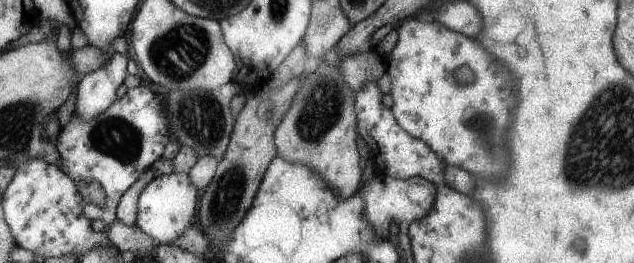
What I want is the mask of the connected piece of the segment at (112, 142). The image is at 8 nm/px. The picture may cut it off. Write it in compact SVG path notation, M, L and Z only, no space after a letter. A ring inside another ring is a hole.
M143 82L132 90L116 98L107 110L96 114L95 118L84 120L80 114L72 112L69 122L58 130L55 146L63 160L61 170L72 180L98 182L104 190L105 200L102 206L84 204L82 214L86 220L99 220L104 225L114 223L116 202L124 190L156 160L160 158L168 142L167 116L162 112L160 100L156 94L146 88Z

